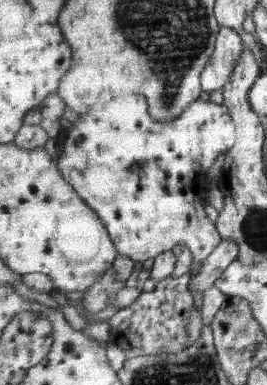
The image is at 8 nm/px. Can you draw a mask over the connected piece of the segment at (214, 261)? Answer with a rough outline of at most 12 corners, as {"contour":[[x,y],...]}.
{"contour":[[222,240],[192,278],[204,292],[238,259],[239,246]]}

